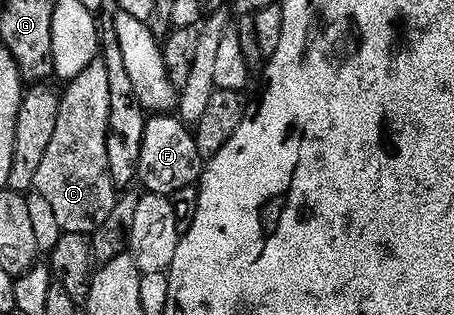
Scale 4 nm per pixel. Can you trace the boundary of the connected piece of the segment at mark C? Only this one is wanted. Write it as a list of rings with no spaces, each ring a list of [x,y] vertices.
[[[105,60],[92,61],[65,88],[59,121],[55,121],[55,138],[39,164],[39,173],[35,173],[35,191],[51,205],[64,234],[92,236],[107,221],[119,198],[107,161],[111,84],[107,82]]]

